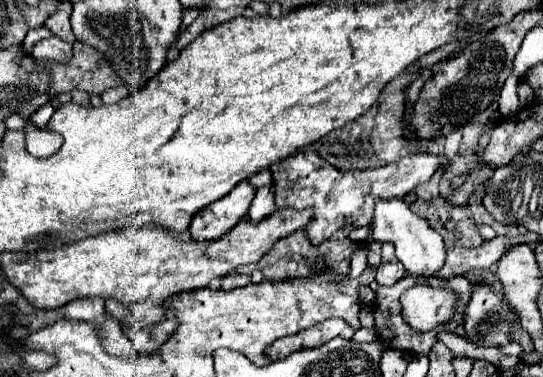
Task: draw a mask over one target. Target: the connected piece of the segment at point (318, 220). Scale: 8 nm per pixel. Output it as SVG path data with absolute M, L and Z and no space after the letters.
M314 151L296 153L280 163L274 163L270 167L274 177L274 191L276 191L276 207L296 207L296 209L314 209L312 221L306 225L306 235L312 241L312 245L320 245L326 241L338 227L344 227L346 223L352 223L356 227L372 223L372 211L376 197L404 197L420 183L426 183L438 167L444 167L450 159L446 155L434 155L434 153L410 153L402 157L400 161L388 163L378 169L366 169L366 171L340 171L332 167L328 161L324 161Z

